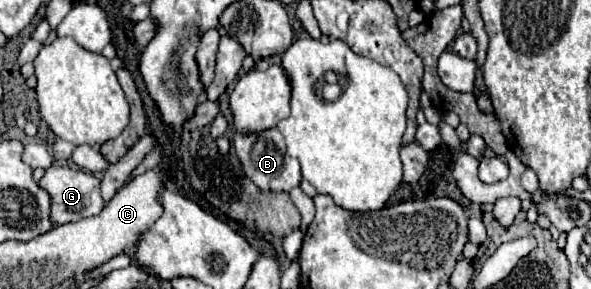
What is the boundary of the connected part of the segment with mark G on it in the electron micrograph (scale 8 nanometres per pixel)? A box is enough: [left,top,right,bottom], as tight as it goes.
[39,164,105,226]

